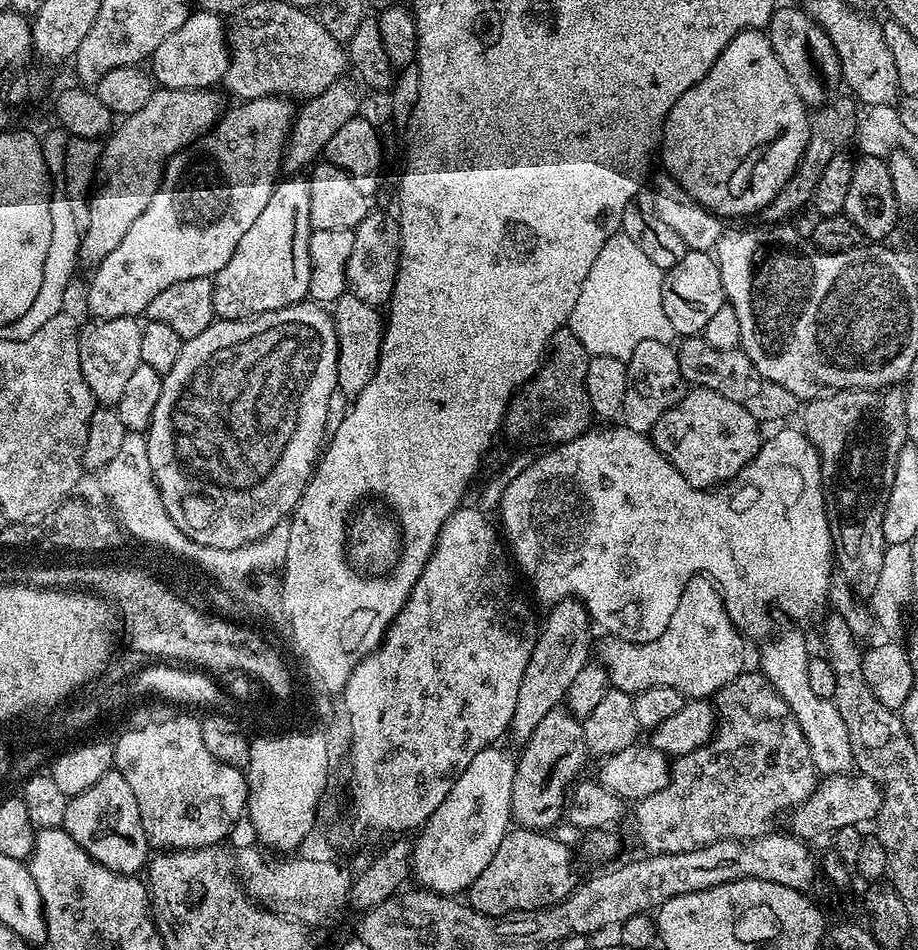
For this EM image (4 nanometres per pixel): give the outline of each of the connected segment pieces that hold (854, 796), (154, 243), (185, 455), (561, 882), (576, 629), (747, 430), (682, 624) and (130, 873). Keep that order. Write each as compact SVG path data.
M847 774L837 776L824 776L816 785L816 789L812 791L808 798L801 802L796 808L791 809L792 816L791 831L799 836L805 842L812 842L815 836L824 836L827 834L835 834L839 828L846 826L863 825L863 820L871 821L876 813L880 810L880 805L884 803L886 796L882 791L881 785L870 777L861 774Z
M279 95L237 103L237 108L229 112L227 109L196 143L168 159L160 189L154 194L150 206L146 206L146 210L142 210L142 215L134 221L134 226L126 230L126 238L118 242L118 247L110 250L101 264L95 265L93 272L96 273L88 288L88 308L93 317L101 320L139 317L147 313L150 302L154 302L162 290L190 278L215 277L222 266L230 262L234 250L238 250L238 242L242 242L246 230L254 226L266 202L270 202L277 179L276 171L281 171L286 141L293 124L292 104L291 99Z
M315 302L287 304L285 308L262 312L258 316L248 317L247 320L217 319L206 330L202 330L202 334L184 341L178 354L178 362L174 362L171 370L163 373L162 394L158 394L158 406L154 408L152 420L146 429L150 474L156 478L154 484L165 504L168 519L177 529L203 547L238 548L263 539L268 532L274 530L277 523L291 517L308 485L318 453L326 440L324 427L328 424L328 407L332 404L332 392L334 394L337 391L336 355L337 340L333 317Z
M513 827L502 842L498 842L490 866L486 866L472 887L467 889L467 904L487 916L507 916L509 913L523 914L537 908L548 908L566 899L578 883L568 847L565 841L557 840L547 831Z
M563 600L562 602L551 607L552 612L548 618L543 619L542 627L539 629L536 637L536 649L530 654L530 662L526 666L526 674L522 674L522 686L518 686L518 702L514 706L514 716L510 725L510 737L517 746L527 744L528 739L534 734L538 722L550 714L550 710L561 707L565 703L570 682L574 682L574 677L582 671L582 666L590 663L591 654L594 652L594 640L592 644L593 621L589 613L584 609L579 600Z
M693 387L684 393L674 407L666 410L652 427L650 439L660 452L671 460L690 486L705 490L736 479L760 452L761 421L755 420L750 410L742 410L738 402L722 398L714 390Z
M699 583L689 584L676 619L654 642L631 644L611 634L601 644L599 641L598 663L608 671L612 688L635 694L654 686L670 686L686 698L712 698L745 671L744 640L732 625L734 617L723 595L713 590L708 596L707 586Z
M109 770L82 794L71 797L66 806L65 830L102 866L112 872L119 872L125 878L135 877L135 872L145 871L150 860L150 845L146 830L142 830L142 814L138 810L138 798L130 790L130 782L122 774Z

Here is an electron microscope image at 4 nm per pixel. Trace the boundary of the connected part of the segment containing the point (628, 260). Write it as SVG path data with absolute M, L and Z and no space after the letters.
M623 230L615 232L606 246L598 250L598 258L594 258L594 266L590 266L586 282L582 282L578 302L574 302L570 331L582 342L589 357L609 356L627 361L638 342L657 340L671 345L676 331L670 326L670 318L666 318L666 310L662 310L663 285L661 268L654 266Z

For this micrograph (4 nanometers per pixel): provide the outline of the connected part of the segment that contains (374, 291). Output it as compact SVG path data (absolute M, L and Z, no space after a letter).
M376 210L369 211L368 216L366 218L362 218L362 222L360 225L354 229L354 250L350 252L350 262L346 268L346 278L348 279L348 291L352 292L354 295L357 295L358 298L363 300L370 305L375 306L384 306L391 301L392 291L394 290L394 286L396 285L396 275L398 274L398 270L400 269L400 222L399 219L395 215L392 216L388 212L376 212Z

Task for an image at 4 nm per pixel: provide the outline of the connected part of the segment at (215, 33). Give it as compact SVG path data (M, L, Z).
M196 10L188 17L188 21L150 57L151 71L157 85L165 88L208 88L212 83L217 83L218 76L208 72L202 73L207 68L223 69L226 64L226 28L220 25L221 17L209 14L203 10Z

